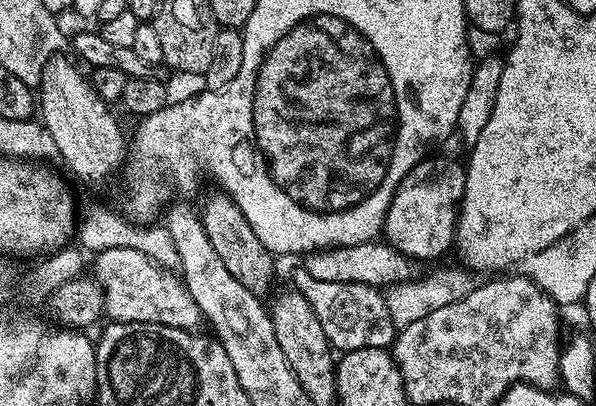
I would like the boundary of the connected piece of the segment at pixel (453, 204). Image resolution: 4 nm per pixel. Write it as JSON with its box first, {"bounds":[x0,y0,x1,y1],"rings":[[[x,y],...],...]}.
{"bounds":[384,155,467,260],"rings":[[[437,155],[434,159],[422,157],[400,186],[385,215],[384,238],[389,246],[402,251],[410,260],[437,259],[448,247],[454,246],[457,238],[458,220],[461,218],[461,203],[465,199],[467,167],[457,159]]]}

